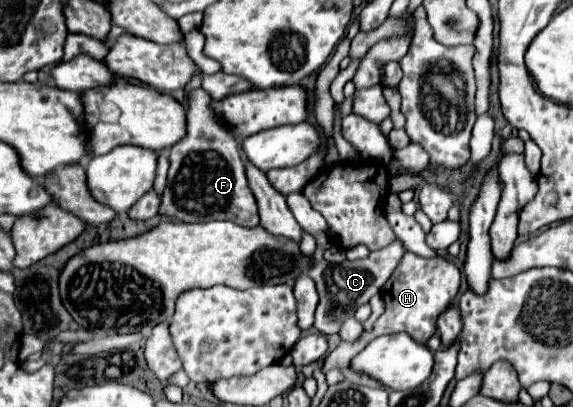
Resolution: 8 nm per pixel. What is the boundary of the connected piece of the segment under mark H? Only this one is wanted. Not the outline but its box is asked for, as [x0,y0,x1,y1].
[323,253,461,371]

